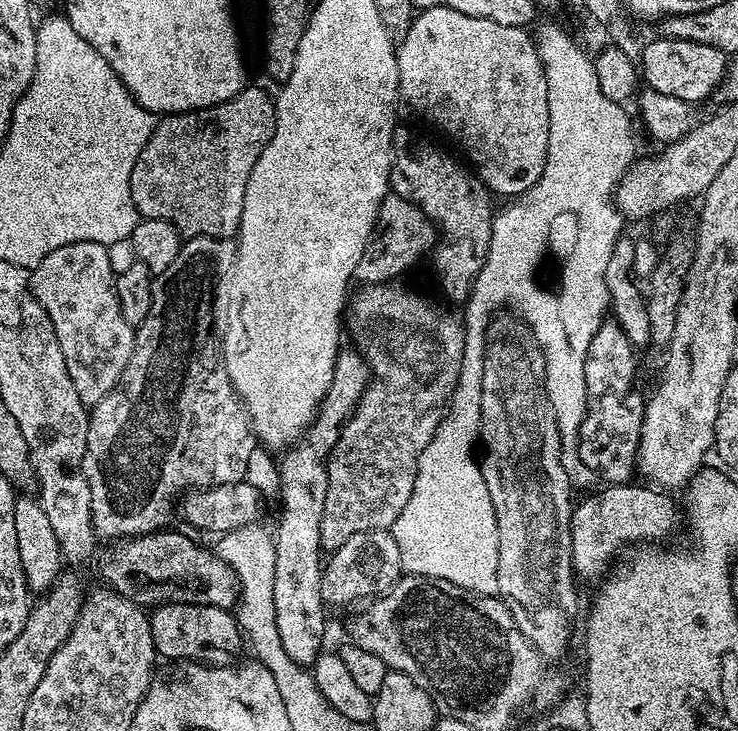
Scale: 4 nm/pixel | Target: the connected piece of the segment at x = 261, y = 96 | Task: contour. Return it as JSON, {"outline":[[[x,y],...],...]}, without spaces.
{"outline":[[[251,86],[221,104],[157,119],[130,174],[137,213],[149,220],[170,222],[188,238],[235,237],[254,162],[266,150],[275,125],[273,97]]]}

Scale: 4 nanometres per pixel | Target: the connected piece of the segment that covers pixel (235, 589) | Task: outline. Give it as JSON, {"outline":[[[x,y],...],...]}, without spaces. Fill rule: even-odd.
{"outline":[[[173,530],[151,532],[145,536],[133,536],[118,540],[107,545],[108,549],[101,551],[100,576],[105,585],[113,591],[133,600],[141,606],[154,606],[161,603],[205,604],[218,610],[235,609],[240,595],[240,583],[236,581],[234,570],[228,563],[217,556],[211,547],[199,548],[188,536]]]}

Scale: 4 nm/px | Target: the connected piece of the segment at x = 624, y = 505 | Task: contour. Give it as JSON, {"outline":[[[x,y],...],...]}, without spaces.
{"outline":[[[636,482],[608,484],[604,486],[601,492],[596,492],[593,496],[586,497],[581,504],[579,501],[579,503],[573,507],[572,570],[581,581],[596,579],[596,581],[599,581],[601,577],[613,567],[612,559],[614,559],[627,544],[632,544],[635,540],[664,540],[675,530],[676,508],[678,512],[677,501],[675,504],[675,502],[668,497],[671,495],[665,494],[663,491],[655,490],[650,486],[644,487],[648,488],[639,488]]]}

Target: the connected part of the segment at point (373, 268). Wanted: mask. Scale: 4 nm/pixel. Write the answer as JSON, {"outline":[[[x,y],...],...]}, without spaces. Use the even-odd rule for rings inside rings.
{"outline":[[[395,194],[385,196],[380,204],[376,219],[374,238],[369,240],[368,249],[358,258],[355,279],[361,285],[387,284],[400,278],[407,268],[412,268],[420,259],[433,251],[438,240],[437,225],[416,204]]]}

